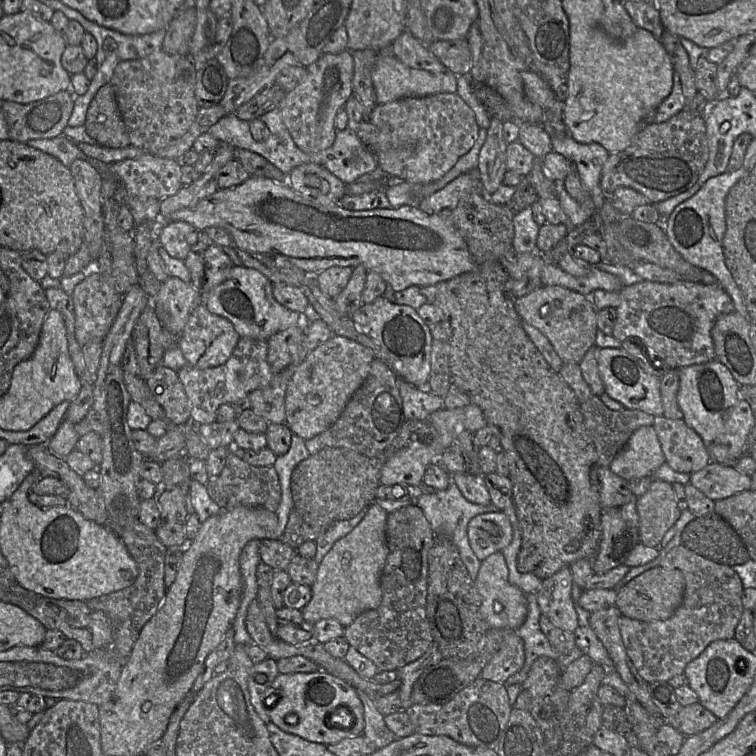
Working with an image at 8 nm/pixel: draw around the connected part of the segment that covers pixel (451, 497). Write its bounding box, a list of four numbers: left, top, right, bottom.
[412,478,499,581]

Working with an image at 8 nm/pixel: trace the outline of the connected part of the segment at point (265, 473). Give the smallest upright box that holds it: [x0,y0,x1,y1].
[206,452,281,512]

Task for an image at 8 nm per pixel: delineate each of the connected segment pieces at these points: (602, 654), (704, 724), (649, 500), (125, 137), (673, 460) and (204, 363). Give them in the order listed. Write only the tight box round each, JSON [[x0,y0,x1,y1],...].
[[574,604,614,674],[663,702,718,736],[636,480,681,548],[83,83,131,148],[652,415,712,475],[178,302,239,369]]

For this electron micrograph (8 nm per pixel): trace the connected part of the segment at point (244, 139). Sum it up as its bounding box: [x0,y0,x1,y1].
[207,114,279,158]

